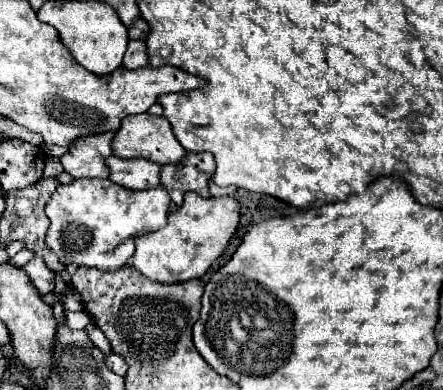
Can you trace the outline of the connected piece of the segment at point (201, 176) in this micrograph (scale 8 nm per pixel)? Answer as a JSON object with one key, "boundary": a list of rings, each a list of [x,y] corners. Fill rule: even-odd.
{"boundary":[[[189,152],[179,166],[165,164],[161,166],[161,184],[171,196],[171,210],[177,210],[183,202],[183,194],[193,190],[205,198],[209,198],[209,180],[213,176],[215,158],[209,152]]]}

